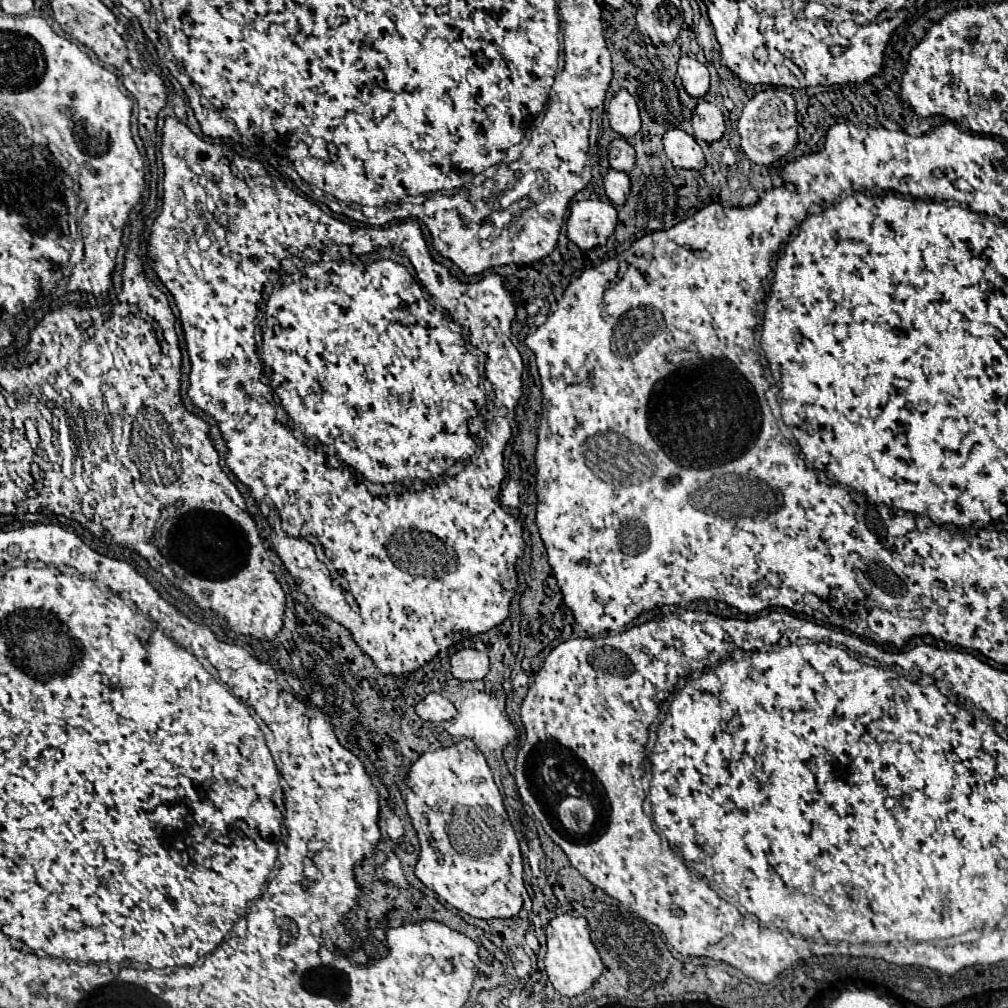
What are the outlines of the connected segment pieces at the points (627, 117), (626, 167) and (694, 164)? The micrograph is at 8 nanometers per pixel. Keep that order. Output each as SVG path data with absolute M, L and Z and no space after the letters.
M622 89L618 91L608 107L608 117L610 117L610 127L622 135L622 137L632 137L640 131L640 113L636 101L632 101L632 95Z
M618 137L608 147L608 159L612 169L628 173L634 167L634 147L626 139Z
M670 129L662 137L664 151L674 167L680 169L702 169L706 165L702 147L696 143L692 135L682 129Z

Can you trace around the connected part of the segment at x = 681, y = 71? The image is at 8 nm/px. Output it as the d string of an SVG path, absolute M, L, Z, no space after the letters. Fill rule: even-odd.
M682 55L678 61L678 75L682 79L684 89L692 97L704 97L708 91L708 69L698 59Z

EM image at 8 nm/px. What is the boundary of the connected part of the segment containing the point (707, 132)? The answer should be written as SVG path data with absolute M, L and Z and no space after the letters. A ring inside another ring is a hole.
M700 101L692 113L692 125L694 125L694 137L704 139L708 143L718 141L724 133L724 115L716 103Z

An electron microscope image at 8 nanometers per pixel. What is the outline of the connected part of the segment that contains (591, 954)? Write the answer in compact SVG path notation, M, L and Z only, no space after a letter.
M568 911L568 913L554 917L548 923L546 935L548 935L548 951L546 951L544 963L546 963L546 973L548 973L550 983L554 985L556 991L560 991L566 997L582 995L586 989L592 987L592 983L600 977L600 973L604 969L602 959L600 959L594 943L590 941L588 921L582 915Z

